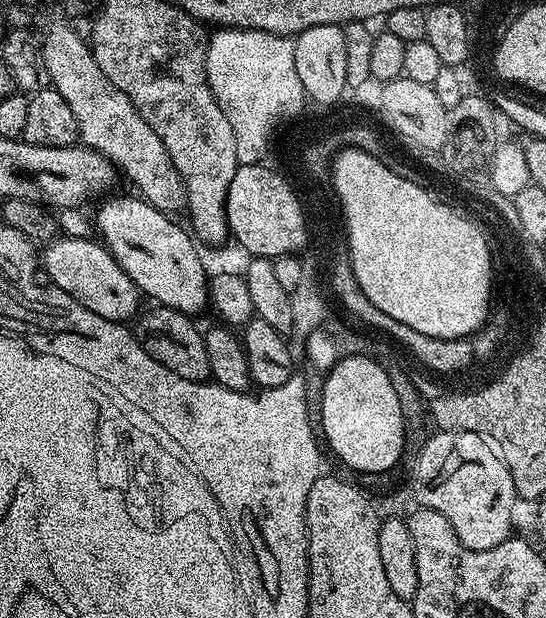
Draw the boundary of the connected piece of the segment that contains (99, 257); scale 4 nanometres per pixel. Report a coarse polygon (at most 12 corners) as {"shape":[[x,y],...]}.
{"shape":[[92,238],[43,247],[47,281],[122,323],[142,301],[134,280]]}

